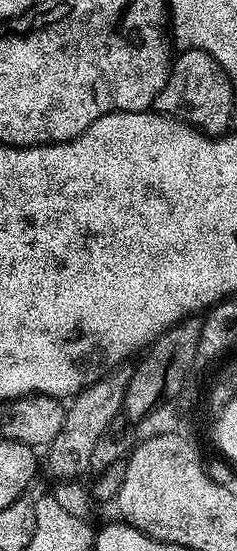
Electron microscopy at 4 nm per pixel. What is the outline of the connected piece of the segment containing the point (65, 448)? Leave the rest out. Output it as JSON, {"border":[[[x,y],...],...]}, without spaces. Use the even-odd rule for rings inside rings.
{"border":[[[111,372],[74,395],[66,408],[64,428],[60,428],[56,440],[52,440],[52,444],[44,450],[44,470],[54,480],[78,480],[83,477],[82,473],[90,470],[92,448],[96,448],[96,440],[100,440],[109,431],[106,429],[110,421],[122,414],[122,401],[129,379],[129,373]]]}

